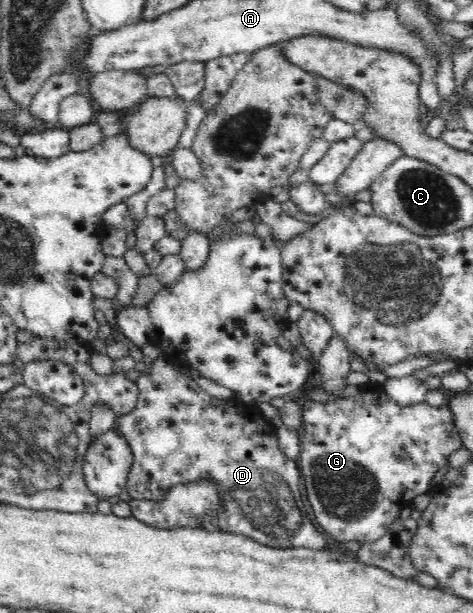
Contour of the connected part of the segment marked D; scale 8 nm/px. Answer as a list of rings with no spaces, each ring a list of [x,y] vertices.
[[[159,358],[149,366],[150,371],[136,381],[138,389],[135,407],[116,418],[115,431],[128,443],[131,450],[131,467],[127,490],[132,499],[160,503],[176,486],[206,480],[218,487],[220,512],[216,516],[204,514],[198,518],[200,527],[218,527],[220,531],[240,534],[270,548],[312,548],[323,550],[327,545],[324,536],[316,530],[314,512],[306,504],[307,488],[302,488],[298,460],[282,451],[277,428],[262,415],[257,406],[248,405],[234,397],[232,402],[208,395],[192,377],[175,369]]]

